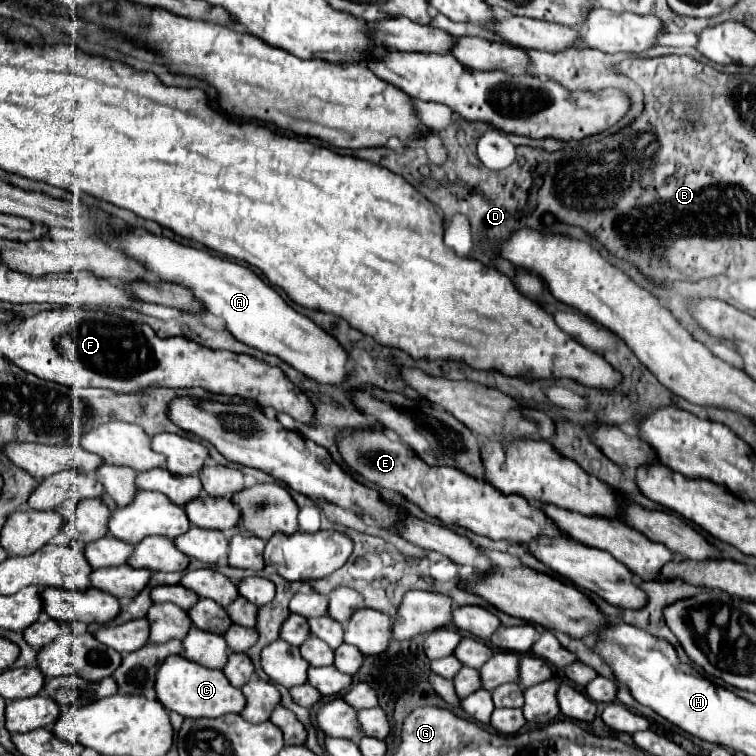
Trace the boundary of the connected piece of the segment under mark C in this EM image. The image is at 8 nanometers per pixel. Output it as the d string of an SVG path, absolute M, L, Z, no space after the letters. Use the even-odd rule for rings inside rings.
M169 656L165 664L161 664L155 690L159 702L183 718L219 718L225 714L241 714L241 708L245 708L243 692L233 688L221 670L203 668L183 656Z

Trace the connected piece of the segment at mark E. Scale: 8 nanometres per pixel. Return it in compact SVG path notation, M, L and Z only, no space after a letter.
M347 430L339 432L339 452L345 464L361 478L391 488L417 504L429 516L439 518L447 526L461 526L491 540L511 540L515 544L529 544L539 536L563 536L557 524L545 516L543 510L533 508L519 494L503 494L489 482L473 480L459 470L445 466L429 466L419 456L409 456L401 442L391 440L381 430Z

